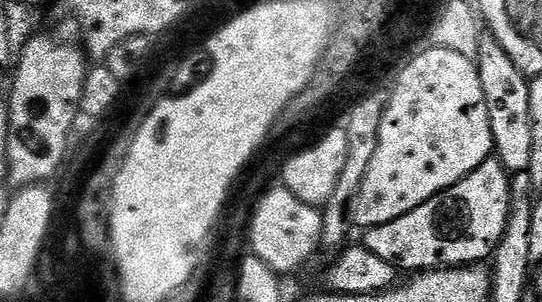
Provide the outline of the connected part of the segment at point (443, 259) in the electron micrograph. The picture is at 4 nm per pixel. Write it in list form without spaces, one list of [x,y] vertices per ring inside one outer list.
[[[489,159],[446,191],[442,191],[426,203],[414,207],[414,211],[410,211],[390,223],[382,223],[367,230],[363,234],[365,237],[362,238],[362,244],[365,249],[378,255],[378,259],[390,263],[398,271],[404,271],[404,269],[431,271],[445,267],[472,267],[477,263],[487,262],[495,253],[496,245],[506,231],[511,202],[512,183],[508,170],[504,168],[501,161]]]

